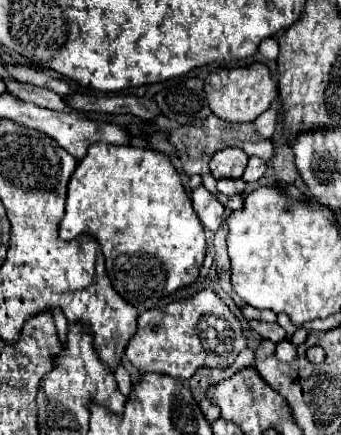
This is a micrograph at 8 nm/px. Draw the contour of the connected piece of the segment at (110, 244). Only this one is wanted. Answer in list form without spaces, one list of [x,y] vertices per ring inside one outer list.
[[[95,142],[89,146],[85,158],[77,162],[67,184],[67,204],[65,216],[59,222],[59,236],[63,236],[63,240],[71,240],[79,234],[91,234],[97,238],[113,288],[139,312],[151,308],[159,298],[175,292],[177,288],[195,282],[207,250],[203,224],[195,214],[191,198],[187,196],[179,172],[171,164],[169,156],[129,144]]]

